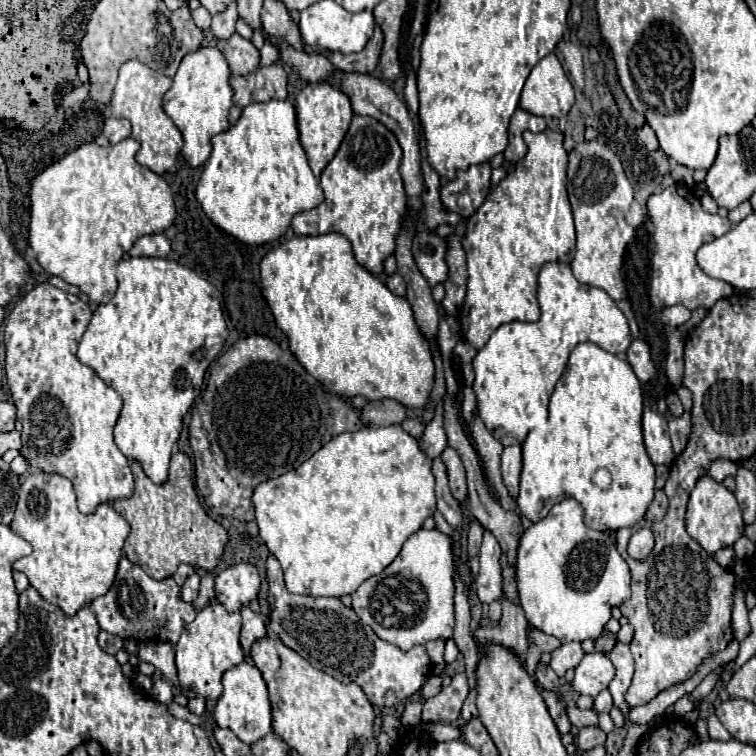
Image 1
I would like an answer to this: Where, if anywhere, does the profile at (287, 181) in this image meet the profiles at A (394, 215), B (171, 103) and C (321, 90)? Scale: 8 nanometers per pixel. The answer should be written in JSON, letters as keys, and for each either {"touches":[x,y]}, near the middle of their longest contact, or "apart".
{"A":{"touches":[314,206]},"B":{"touches":[211,145]},"C":{"touches":[301,142]}}

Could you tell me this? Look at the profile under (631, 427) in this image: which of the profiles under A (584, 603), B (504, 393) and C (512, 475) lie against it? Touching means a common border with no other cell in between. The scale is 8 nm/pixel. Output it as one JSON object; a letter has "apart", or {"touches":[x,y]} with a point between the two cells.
{"A":{"touches":[583,515]},"B":{"touches":[566,366]},"C":{"touches":[521,470]}}

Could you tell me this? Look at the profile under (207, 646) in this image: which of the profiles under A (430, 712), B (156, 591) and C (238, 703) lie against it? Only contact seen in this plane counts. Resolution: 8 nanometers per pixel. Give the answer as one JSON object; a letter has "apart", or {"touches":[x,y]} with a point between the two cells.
{"A":"apart","B":{"touches":[184,626]},"C":{"touches":[223,675]}}

